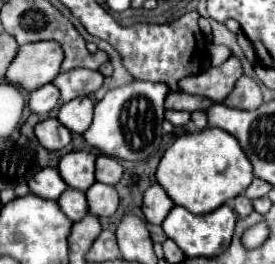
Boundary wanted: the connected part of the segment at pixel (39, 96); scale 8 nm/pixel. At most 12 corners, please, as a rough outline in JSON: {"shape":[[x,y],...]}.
{"shape":[[57,86],[29,94],[33,114],[49,114],[59,104]]}

